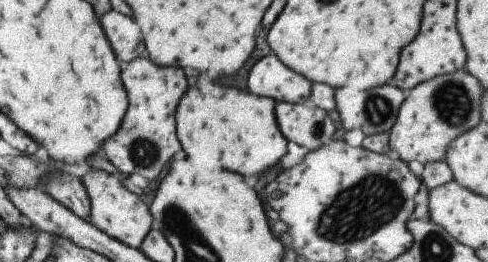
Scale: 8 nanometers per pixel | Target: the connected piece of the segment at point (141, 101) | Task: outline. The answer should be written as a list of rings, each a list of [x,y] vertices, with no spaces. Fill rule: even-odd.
[[[150,59],[129,61],[120,77],[127,97],[126,113],[116,139],[103,141],[101,154],[116,167],[118,174],[129,176],[136,173],[149,182],[158,177],[162,165],[180,149],[174,133],[174,107],[186,89],[186,77],[182,69],[158,67]]]

